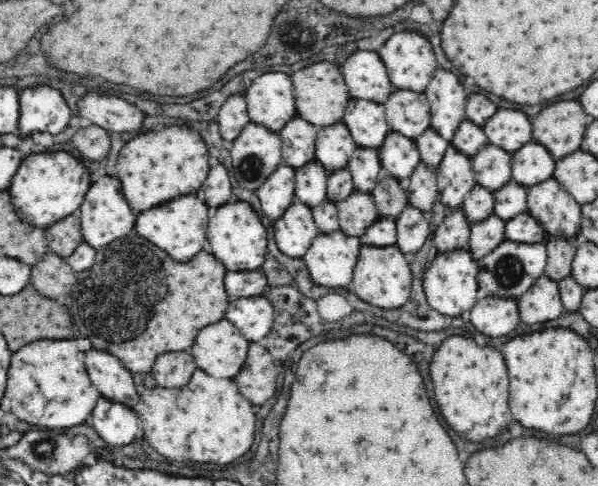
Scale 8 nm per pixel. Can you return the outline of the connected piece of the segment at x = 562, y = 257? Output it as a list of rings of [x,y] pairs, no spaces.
[[[559,239],[546,240],[544,243],[548,252],[544,276],[558,284],[571,275],[576,244],[559,241]]]

